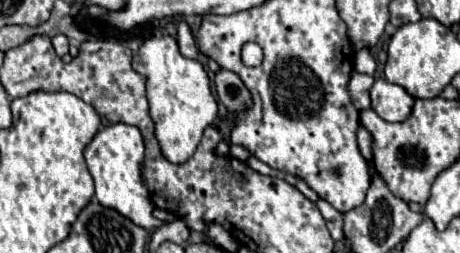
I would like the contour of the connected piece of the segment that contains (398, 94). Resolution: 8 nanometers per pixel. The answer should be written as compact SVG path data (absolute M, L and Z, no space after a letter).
M384 78L376 80L370 88L372 110L386 122L404 122L414 106L414 98L398 84L390 84Z

